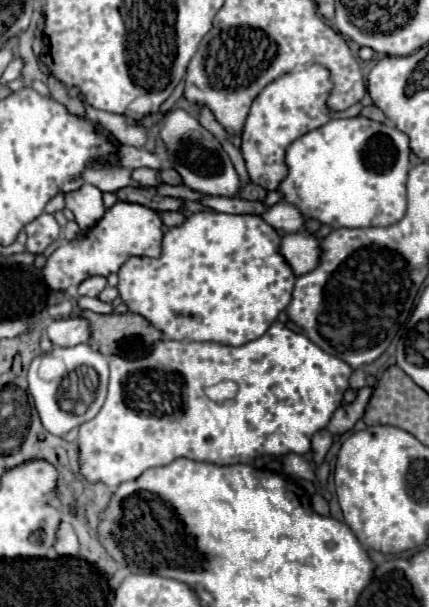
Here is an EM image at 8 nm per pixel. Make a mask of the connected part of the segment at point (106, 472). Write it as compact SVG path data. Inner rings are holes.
M274 322L266 330L266 334L262 334L260 338L256 338L256 340L244 344L244 346L238 346L238 348L222 346L222 344L216 344L216 342L174 342L174 340L162 338L160 342L150 346L150 352L144 358L120 358L118 354L114 354L114 356L110 356L108 398L106 398L102 410L96 414L96 418L82 424L80 430L78 430L78 434L80 434L80 440L78 440L80 474L90 484L102 482L102 484L114 488L114 486L118 486L118 484L122 484L126 480L138 478L148 468L166 466L176 458L190 458L190 460L196 460L196 462L212 462L212 464L218 464L218 466L228 466L228 464L250 464L252 458L256 458L260 454L268 454L268 456L274 456L274 458L282 458L286 454L304 456L304 454L310 452L312 436L328 426L334 410L342 404L344 392L348 390L350 374L352 374L352 368L344 360L326 354L322 348L318 348L314 342L310 342L304 334L296 334L296 332L288 330L282 322ZM222 380L234 380L238 384L238 392L236 392L236 396L232 400L216 404L208 396L204 396L204 388L212 386L212 384L218 384Z

